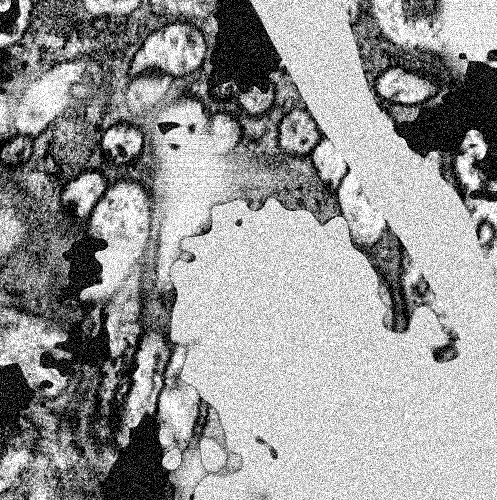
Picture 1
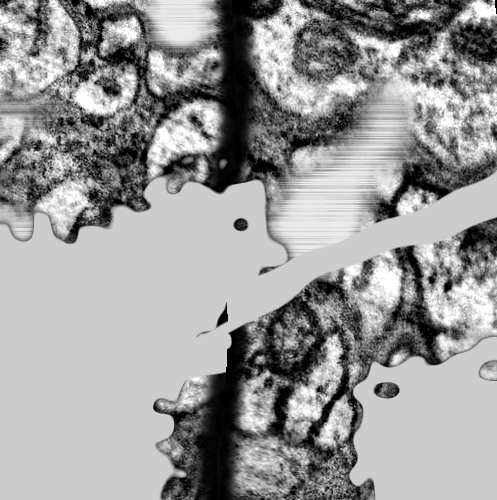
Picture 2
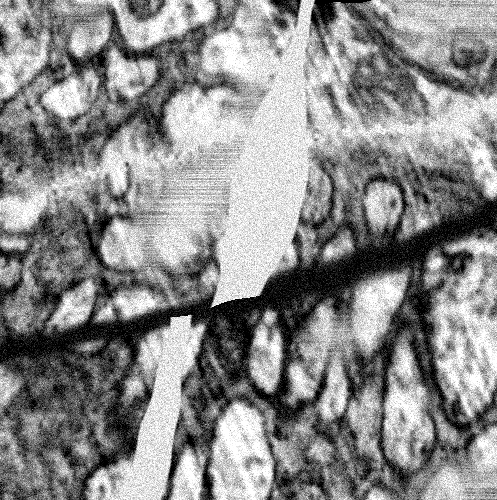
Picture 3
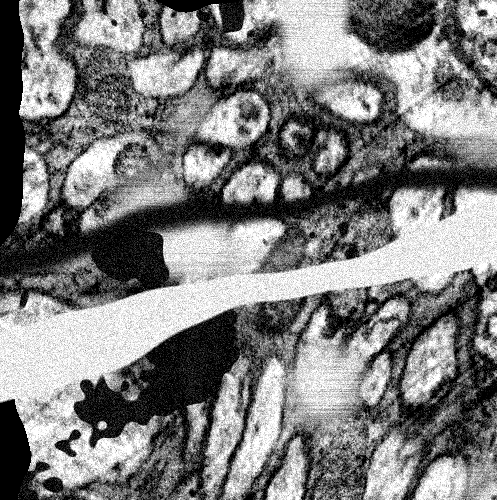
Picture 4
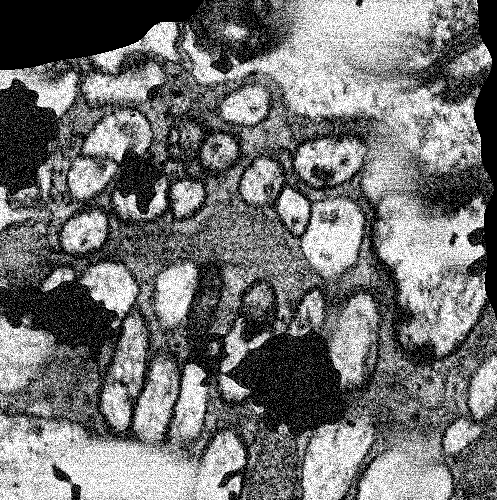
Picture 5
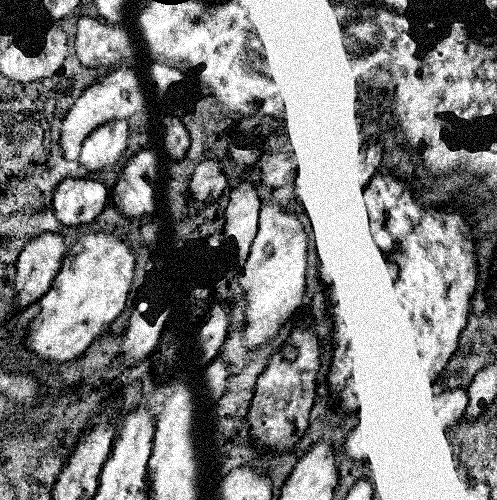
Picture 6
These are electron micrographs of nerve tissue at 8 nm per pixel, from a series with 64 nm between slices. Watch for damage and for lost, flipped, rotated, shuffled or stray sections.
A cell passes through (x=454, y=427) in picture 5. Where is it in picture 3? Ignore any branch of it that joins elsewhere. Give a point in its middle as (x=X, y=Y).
(x=490, y=451)

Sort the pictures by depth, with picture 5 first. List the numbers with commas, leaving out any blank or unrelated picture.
5, 4, 1, 2, 6, 3

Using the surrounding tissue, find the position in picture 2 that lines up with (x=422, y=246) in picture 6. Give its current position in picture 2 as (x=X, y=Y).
(x=470, y=296)

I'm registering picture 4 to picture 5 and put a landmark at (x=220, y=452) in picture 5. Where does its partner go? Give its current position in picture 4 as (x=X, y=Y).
(x=295, y=444)

